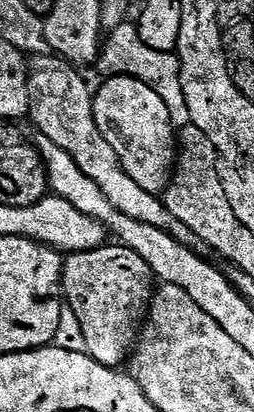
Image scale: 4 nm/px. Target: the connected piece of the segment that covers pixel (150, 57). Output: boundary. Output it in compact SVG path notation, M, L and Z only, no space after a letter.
M132 21L121 22L112 31L113 34L104 39L101 53L95 63L95 70L101 76L110 78L137 78L143 84L147 84L155 92L159 92L159 97L163 99L163 104L167 104L167 112L171 112L171 120L174 127L190 125L189 109L187 100L183 96L183 84L181 83L181 66L178 64L173 54L155 52L155 48L149 48L139 36L136 25Z

